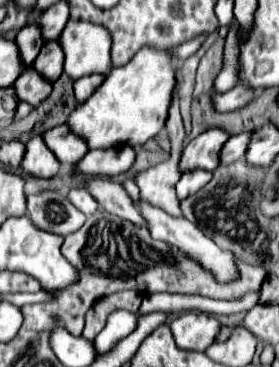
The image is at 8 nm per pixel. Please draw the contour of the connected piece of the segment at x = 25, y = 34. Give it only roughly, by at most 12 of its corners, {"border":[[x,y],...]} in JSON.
{"border":[[38,22],[24,26],[16,42],[22,62],[30,66],[44,38]]}

